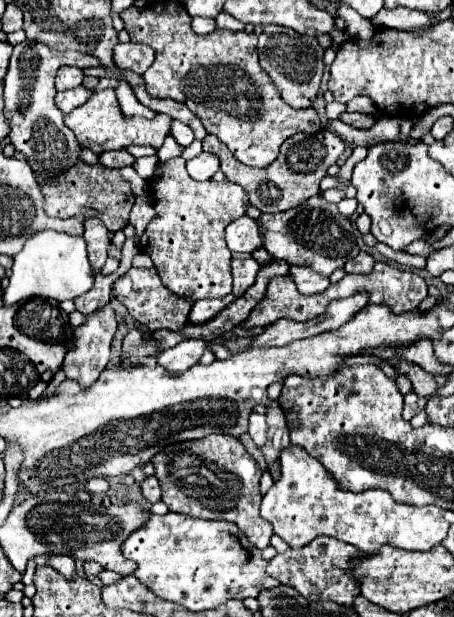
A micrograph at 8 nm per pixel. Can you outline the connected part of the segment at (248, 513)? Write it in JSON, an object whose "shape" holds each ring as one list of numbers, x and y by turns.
{"shape":[[210,434,204,440,172,444,154,456,154,468,162,486,162,502,170,512,234,522,256,548,264,550,270,544,272,526,260,516,262,494,258,490,258,480,262,470,232,436]]}

